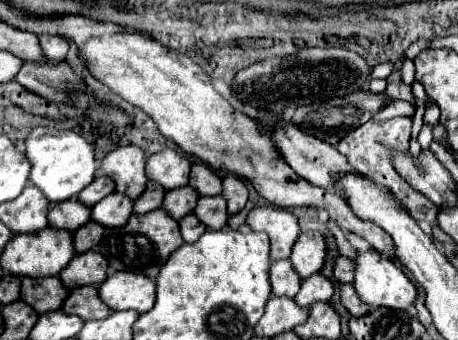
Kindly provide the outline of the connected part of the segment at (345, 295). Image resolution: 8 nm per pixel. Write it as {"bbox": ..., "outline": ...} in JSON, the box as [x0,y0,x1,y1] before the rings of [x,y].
{"bbox":[339,285,369,317],"outline":[[[339,285],[339,289],[341,289],[341,303],[345,305],[345,309],[353,317],[359,317],[359,315],[367,315],[369,313],[369,307],[355,295],[353,285]]]}

